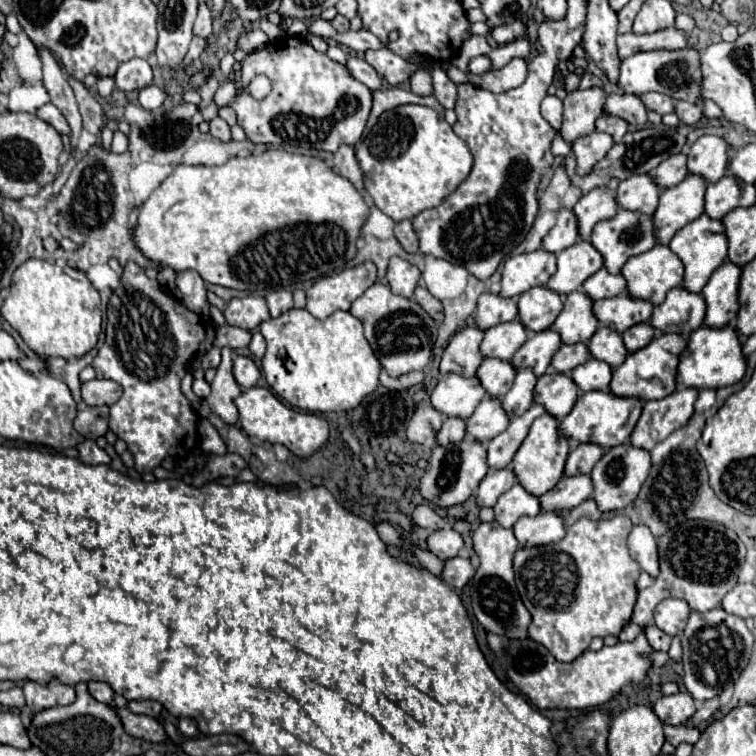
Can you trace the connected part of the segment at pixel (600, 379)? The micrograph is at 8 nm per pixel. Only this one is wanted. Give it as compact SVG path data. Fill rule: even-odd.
M589 359L587 363L575 367L573 381L581 391L609 391L613 369L607 363L601 363L599 359Z

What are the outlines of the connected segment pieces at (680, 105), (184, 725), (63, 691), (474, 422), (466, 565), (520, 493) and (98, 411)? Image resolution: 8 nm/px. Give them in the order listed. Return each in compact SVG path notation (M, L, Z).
M677 101L675 103L675 113L677 113L677 117L683 121L683 123L687 123L687 125L695 125L695 123L699 123L701 121L701 117L703 117L703 109L701 109L701 105L697 105L697 103L689 103L689 101Z
M189 717L179 719L179 731L181 731L181 735L185 735L185 737L197 737L197 735L199 735L197 723L195 723L193 719L189 719Z
M27 681L23 685L23 693L27 699L27 707L31 711L43 711L57 705L69 705L75 701L75 689L71 685L63 685L59 681L51 681L47 687Z
M485 395L475 409L475 413L467 419L467 433L473 435L477 441L487 443L509 425L509 415L501 411L501 399L489 399Z
M453 557L445 563L443 569L443 581L449 587L457 587L457 589L463 589L473 579L473 575L475 569L467 557Z
M515 483L505 495L499 497L493 509L495 509L497 523L501 523L503 527L513 527L519 517L537 515L541 511L541 503L539 503L539 497L525 491L521 483Z
M83 407L77 413L73 427L87 439L97 439L105 435L109 429L109 407Z

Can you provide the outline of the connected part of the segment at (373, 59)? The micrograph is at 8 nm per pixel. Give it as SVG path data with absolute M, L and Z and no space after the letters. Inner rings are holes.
M377 49L377 51L365 51L365 61L389 81L389 85L401 85L405 83L413 71L419 69L419 65L407 63L403 57L395 55L391 49Z

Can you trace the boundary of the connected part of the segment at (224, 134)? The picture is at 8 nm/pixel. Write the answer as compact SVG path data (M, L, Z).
M215 117L213 121L211 121L211 131L209 131L215 139L219 139L219 141L231 141L231 127L221 119L221 117Z

